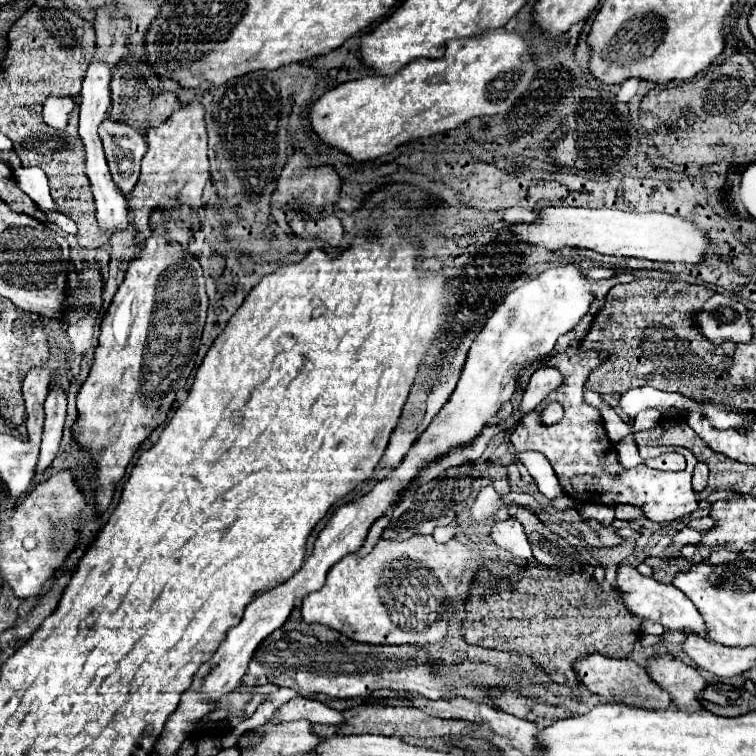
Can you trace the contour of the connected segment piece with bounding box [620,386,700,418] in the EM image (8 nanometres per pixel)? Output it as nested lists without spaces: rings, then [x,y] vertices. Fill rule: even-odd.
[[[642,386],[642,388],[632,388],[628,392],[622,394],[620,398],[620,410],[628,416],[636,416],[642,410],[648,408],[656,408],[656,410],[668,410],[668,408],[676,408],[676,410],[700,410],[700,404],[684,398],[682,394],[670,394],[670,392],[662,392],[656,390],[652,386]]]

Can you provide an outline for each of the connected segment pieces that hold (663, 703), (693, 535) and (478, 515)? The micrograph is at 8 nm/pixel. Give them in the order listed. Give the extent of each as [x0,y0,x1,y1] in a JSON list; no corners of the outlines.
[[572,654,670,710],[674,528,702,548],[472,484,504,520]]

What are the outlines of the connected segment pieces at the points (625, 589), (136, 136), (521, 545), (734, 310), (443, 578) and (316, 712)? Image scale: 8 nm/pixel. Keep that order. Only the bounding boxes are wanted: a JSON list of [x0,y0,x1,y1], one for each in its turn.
[[616,564,708,638],[100,118,148,196],[490,518,532,560],[694,294,752,344],[302,534,474,644],[270,698,342,724]]

